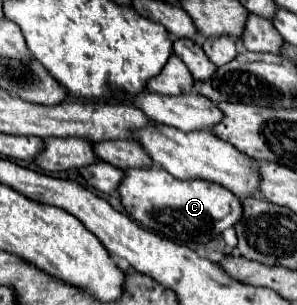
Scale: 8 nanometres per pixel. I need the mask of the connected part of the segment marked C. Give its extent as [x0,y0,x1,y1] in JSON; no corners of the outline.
[118,165,240,243]

